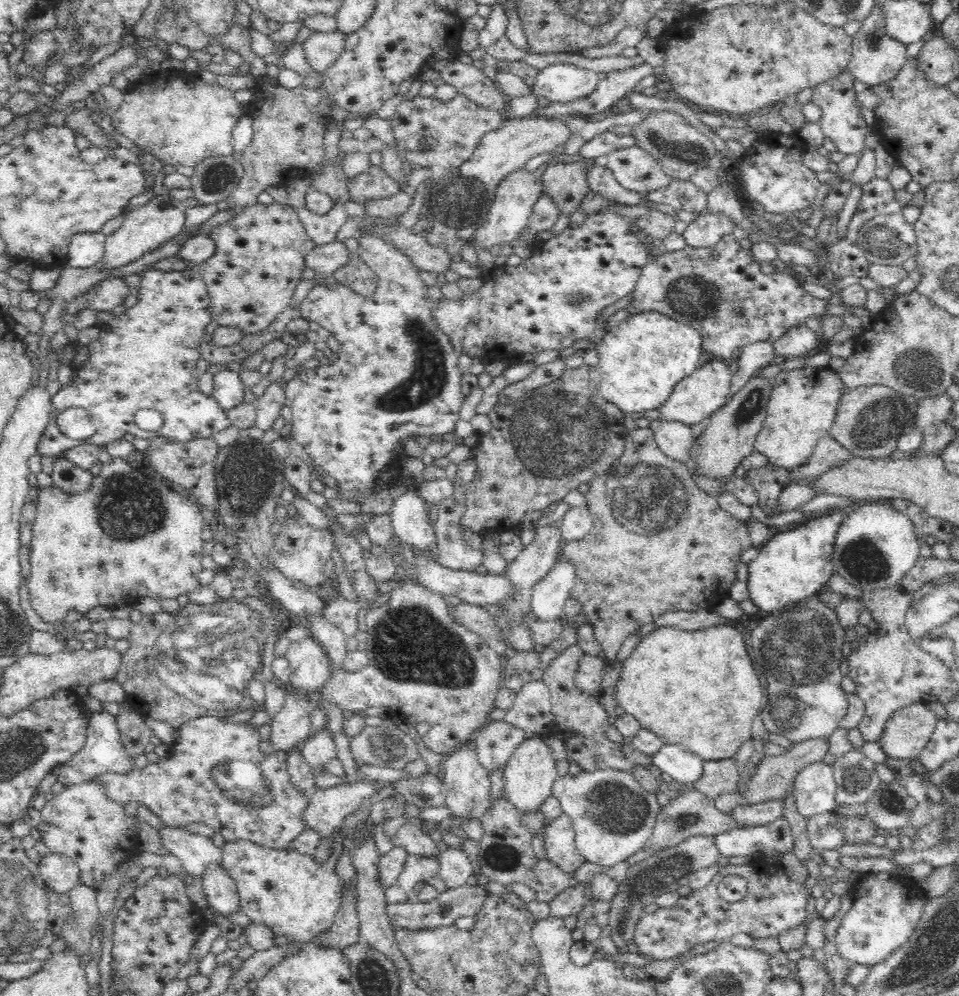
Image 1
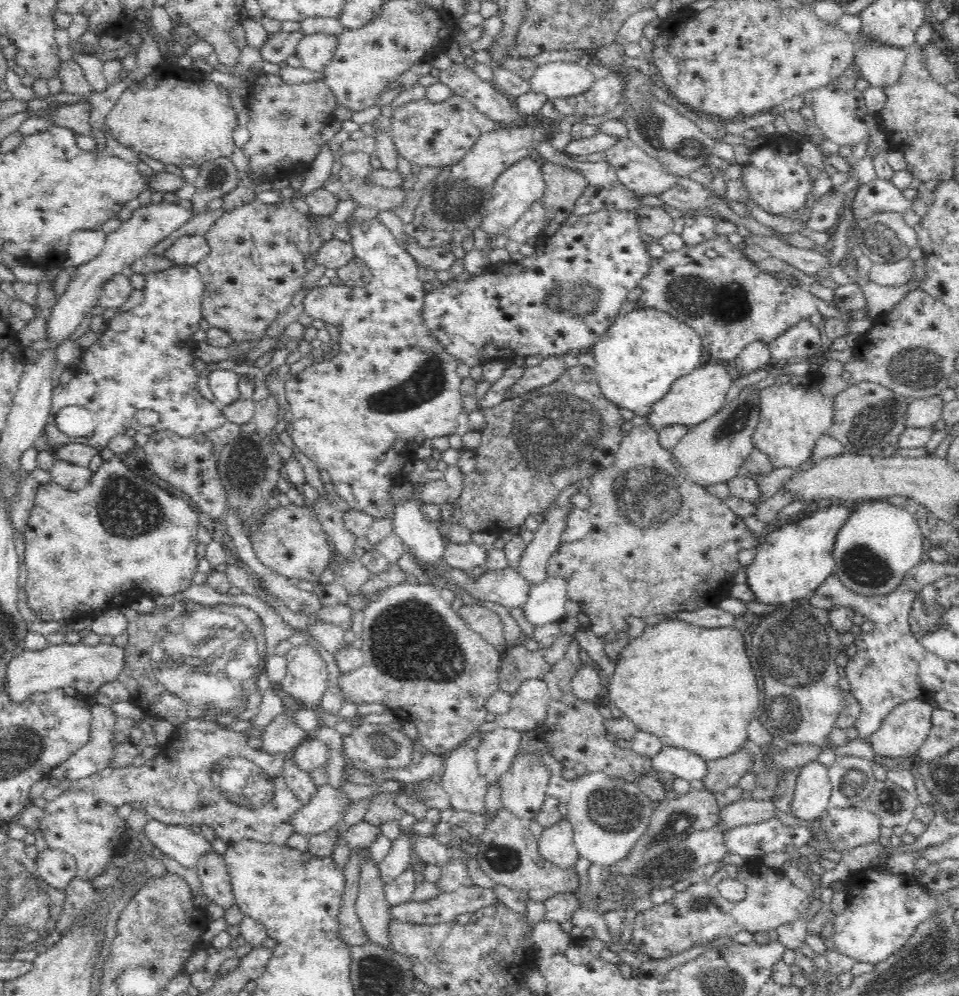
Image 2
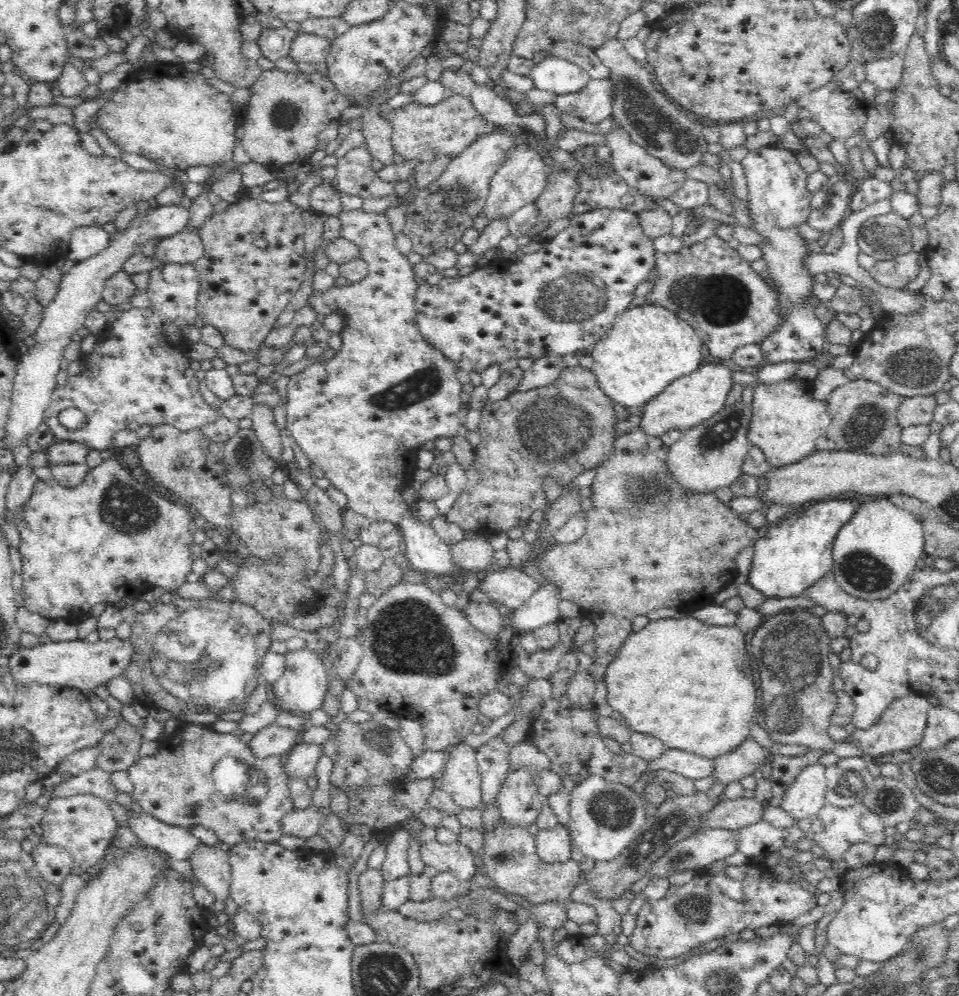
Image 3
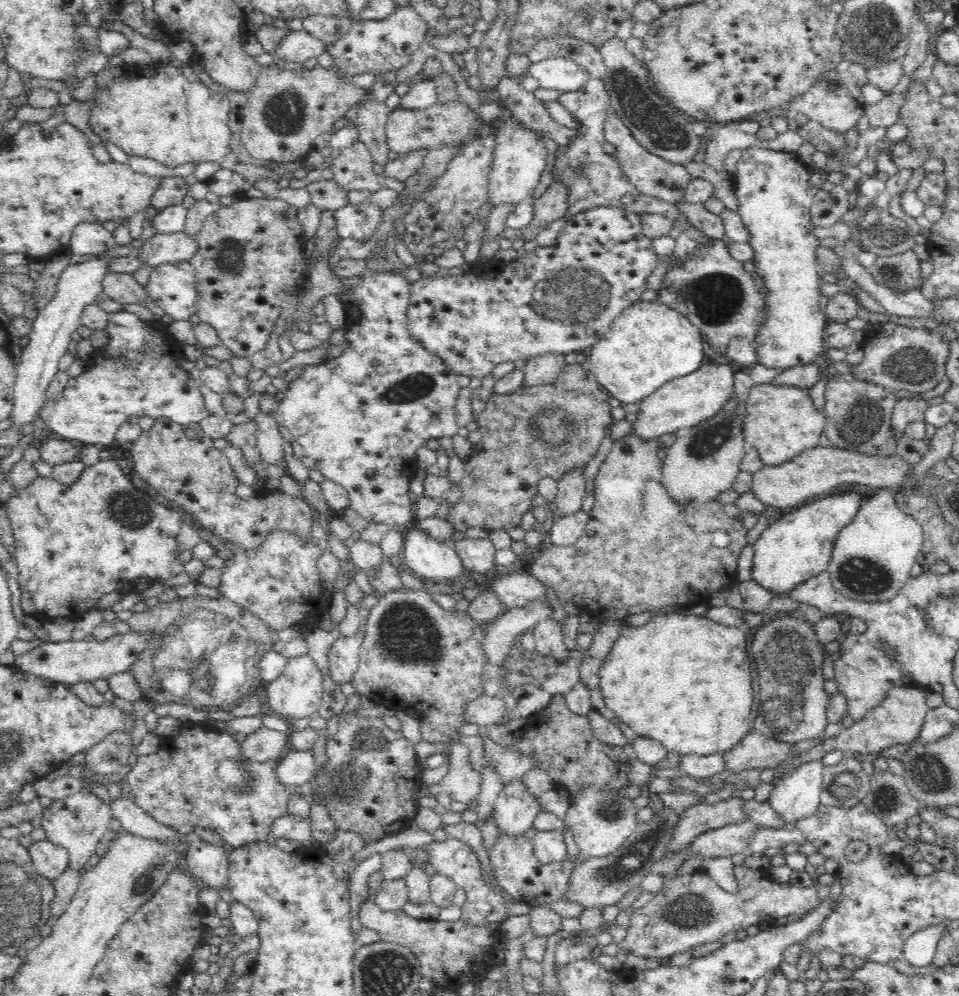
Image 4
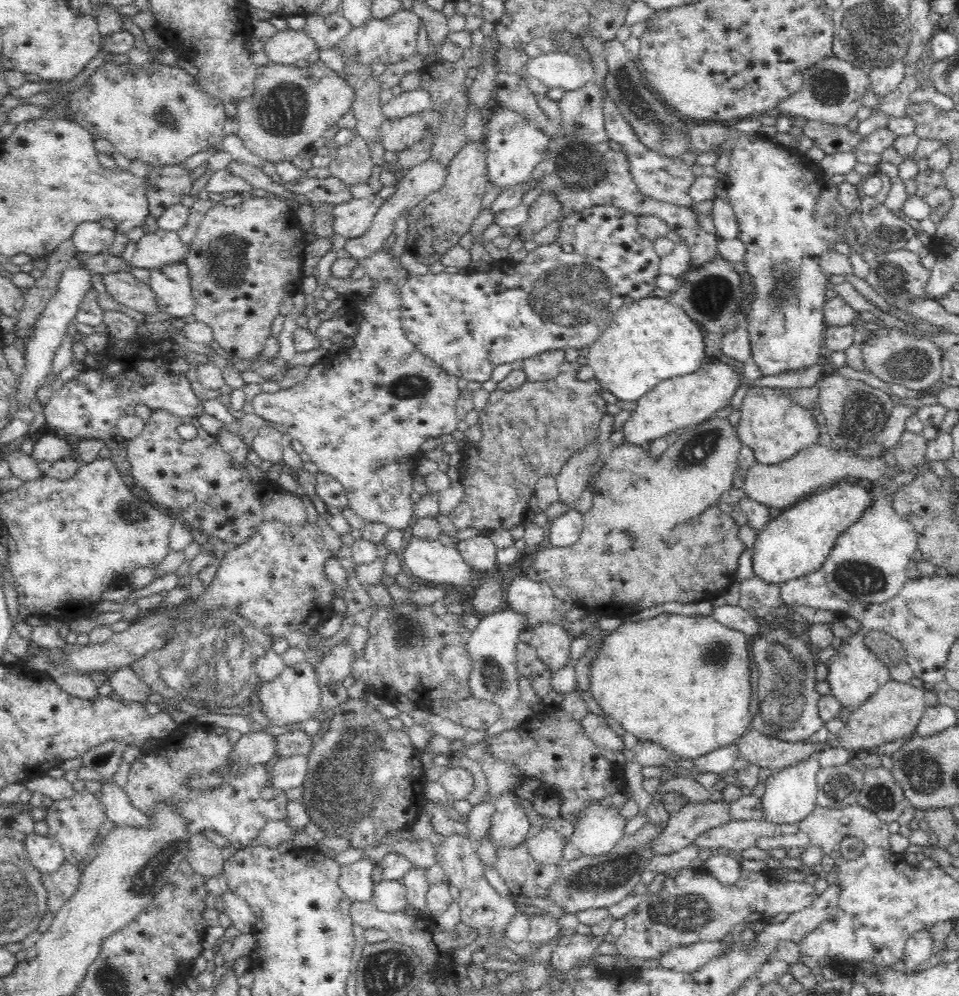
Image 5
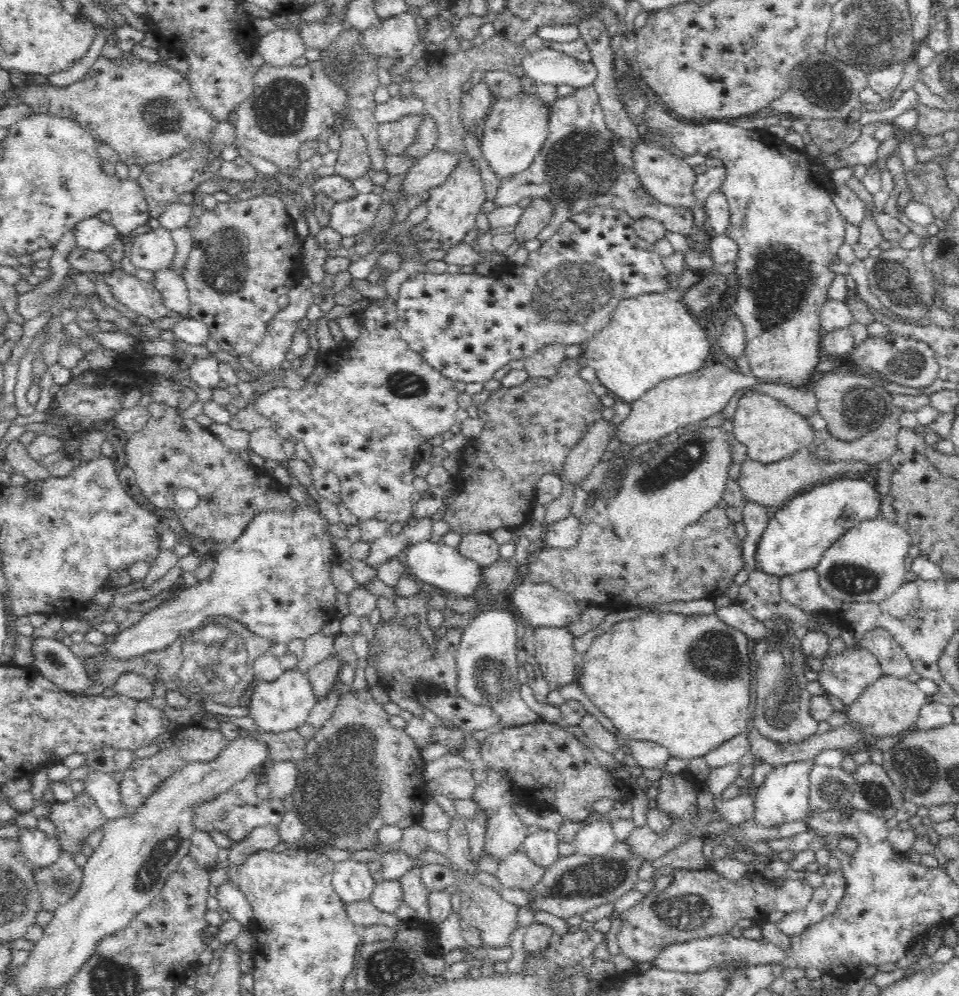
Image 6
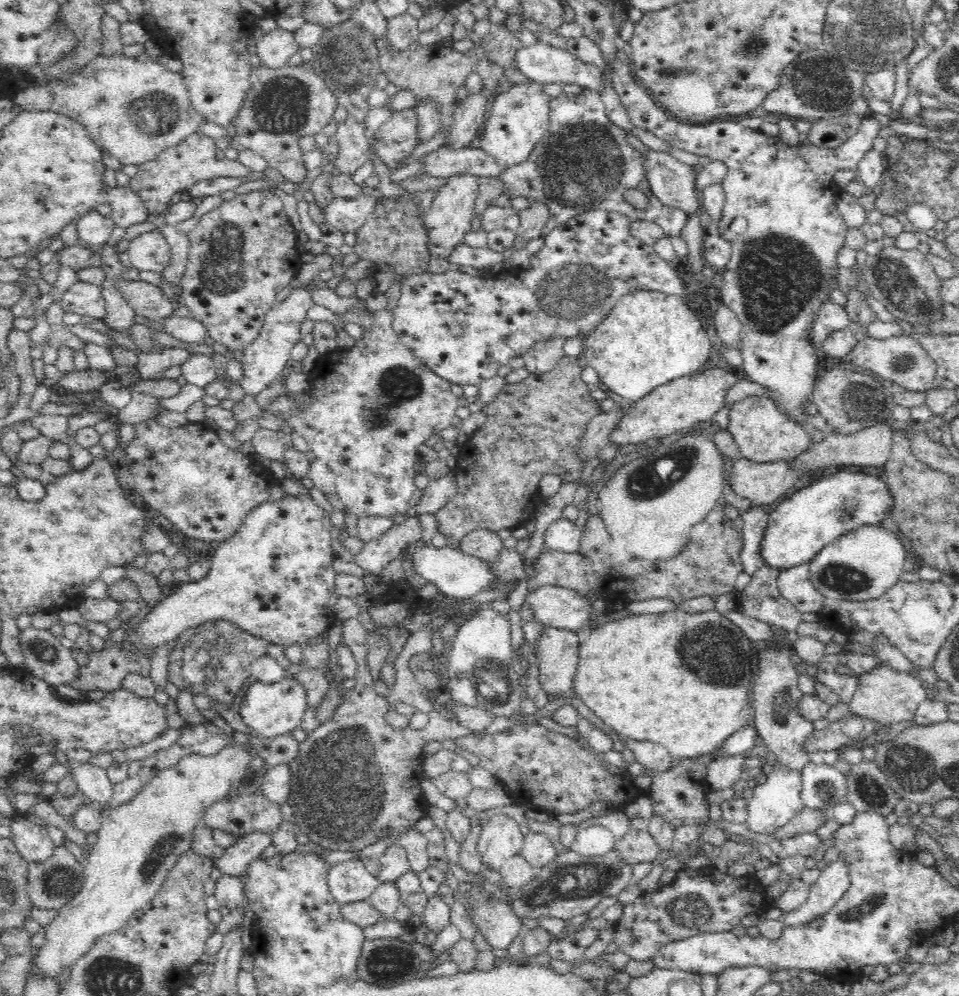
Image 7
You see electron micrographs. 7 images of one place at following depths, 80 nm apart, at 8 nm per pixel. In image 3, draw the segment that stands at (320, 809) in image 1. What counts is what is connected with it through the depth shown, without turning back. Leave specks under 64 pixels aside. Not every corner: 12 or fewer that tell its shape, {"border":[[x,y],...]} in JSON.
{"border":[[312,805],[280,820],[280,833],[308,840],[320,828]]}

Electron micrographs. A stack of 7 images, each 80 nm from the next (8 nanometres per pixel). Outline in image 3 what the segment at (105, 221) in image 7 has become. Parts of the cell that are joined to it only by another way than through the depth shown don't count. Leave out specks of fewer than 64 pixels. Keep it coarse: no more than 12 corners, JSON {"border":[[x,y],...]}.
{"border":[[101,226],[74,228],[67,258],[83,261],[110,246],[113,234]]}

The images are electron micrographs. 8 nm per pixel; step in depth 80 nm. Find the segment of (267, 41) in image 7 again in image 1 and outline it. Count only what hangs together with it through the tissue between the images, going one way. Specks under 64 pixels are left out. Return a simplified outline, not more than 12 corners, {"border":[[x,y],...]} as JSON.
{"border":[[312,33],[309,68],[323,76],[343,52],[345,34]]}

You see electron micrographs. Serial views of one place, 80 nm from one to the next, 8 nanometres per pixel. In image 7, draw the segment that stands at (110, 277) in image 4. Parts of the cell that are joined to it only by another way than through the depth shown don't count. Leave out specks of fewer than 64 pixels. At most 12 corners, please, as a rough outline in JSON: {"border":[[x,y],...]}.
{"border":[[122,279],[137,316],[161,322],[174,304],[161,285]]}

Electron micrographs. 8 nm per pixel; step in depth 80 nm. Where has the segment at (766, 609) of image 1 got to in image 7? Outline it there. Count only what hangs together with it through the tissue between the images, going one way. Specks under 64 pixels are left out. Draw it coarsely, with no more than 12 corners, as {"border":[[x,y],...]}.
{"border":[[837,471],[772,505],[766,564],[810,563],[840,536],[882,526],[881,471]]}

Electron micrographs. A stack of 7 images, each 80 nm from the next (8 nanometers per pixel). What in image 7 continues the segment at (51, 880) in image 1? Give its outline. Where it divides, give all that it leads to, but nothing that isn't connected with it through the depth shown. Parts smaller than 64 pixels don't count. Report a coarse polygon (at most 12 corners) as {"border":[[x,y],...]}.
{"border":[[27,815],[9,826],[16,850],[27,861],[44,860],[55,845],[47,827]]}

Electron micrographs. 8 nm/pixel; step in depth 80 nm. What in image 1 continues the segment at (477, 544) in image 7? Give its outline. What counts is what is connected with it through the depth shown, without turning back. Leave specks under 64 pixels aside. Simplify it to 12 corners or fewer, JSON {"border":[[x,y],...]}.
{"border":[[473,457],[457,464],[455,491],[436,505],[441,566],[473,572],[481,549],[460,540],[464,486],[477,470]]}

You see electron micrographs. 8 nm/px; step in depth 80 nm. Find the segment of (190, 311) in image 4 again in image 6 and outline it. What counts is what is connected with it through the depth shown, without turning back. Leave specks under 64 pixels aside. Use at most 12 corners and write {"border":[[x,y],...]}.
{"border":[[170,268],[153,284],[173,314],[188,315],[186,285]]}

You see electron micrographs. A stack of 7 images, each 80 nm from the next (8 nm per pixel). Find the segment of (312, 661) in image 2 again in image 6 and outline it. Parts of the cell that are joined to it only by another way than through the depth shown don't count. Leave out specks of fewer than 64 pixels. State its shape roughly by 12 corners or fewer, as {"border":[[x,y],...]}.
{"border":[[306,675],[256,681],[247,708],[261,733],[304,724],[314,695]]}

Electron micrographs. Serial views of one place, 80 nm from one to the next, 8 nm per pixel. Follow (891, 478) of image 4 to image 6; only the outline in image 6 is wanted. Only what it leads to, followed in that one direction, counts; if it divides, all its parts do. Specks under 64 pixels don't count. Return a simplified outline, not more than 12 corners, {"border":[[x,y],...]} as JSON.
{"border":[[802,449],[778,462],[742,460],[738,487],[770,510],[802,487],[844,472],[875,468],[822,463]]}

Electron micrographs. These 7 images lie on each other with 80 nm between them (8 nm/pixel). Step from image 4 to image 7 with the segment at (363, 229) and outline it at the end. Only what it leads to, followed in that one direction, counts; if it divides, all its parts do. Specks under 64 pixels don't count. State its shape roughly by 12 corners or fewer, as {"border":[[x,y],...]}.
{"border":[[334,196],[325,223],[343,233],[366,222],[376,198]]}

